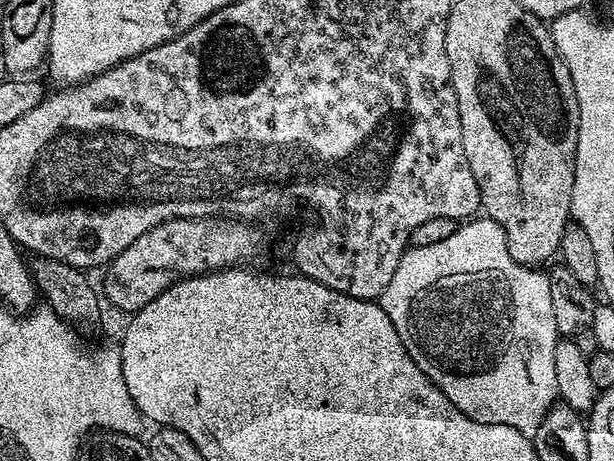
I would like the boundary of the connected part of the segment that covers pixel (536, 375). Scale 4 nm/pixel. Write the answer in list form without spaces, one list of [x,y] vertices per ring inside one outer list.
[[[471,218],[455,227],[444,242],[407,247],[392,282],[382,291],[380,303],[384,314],[392,318],[392,326],[396,326],[396,334],[400,334],[412,362],[424,370],[456,410],[481,424],[507,424],[532,434],[559,399],[550,278],[545,271],[517,264],[508,254],[504,230],[495,220],[478,219]]]

